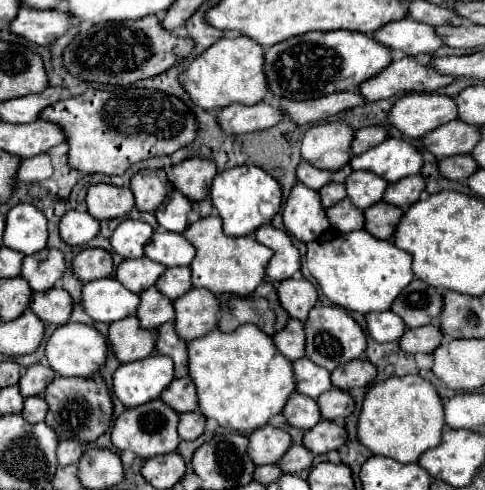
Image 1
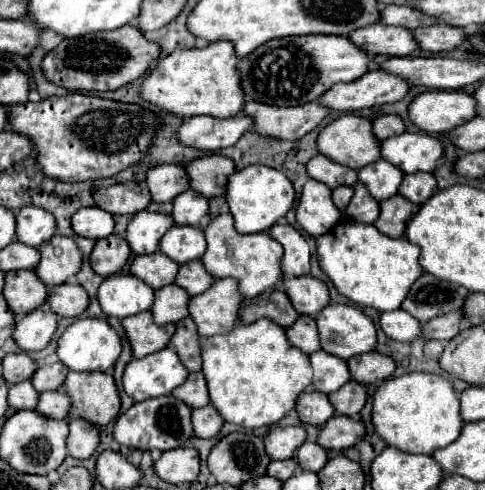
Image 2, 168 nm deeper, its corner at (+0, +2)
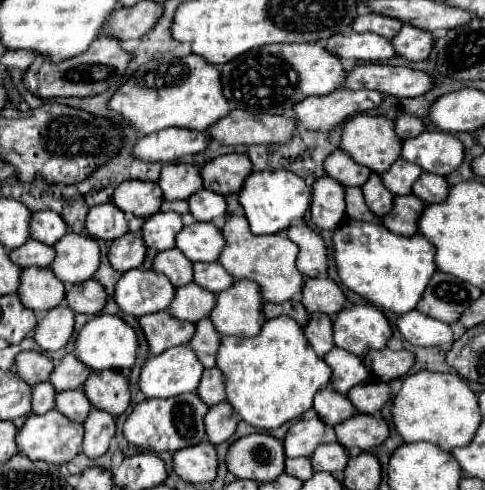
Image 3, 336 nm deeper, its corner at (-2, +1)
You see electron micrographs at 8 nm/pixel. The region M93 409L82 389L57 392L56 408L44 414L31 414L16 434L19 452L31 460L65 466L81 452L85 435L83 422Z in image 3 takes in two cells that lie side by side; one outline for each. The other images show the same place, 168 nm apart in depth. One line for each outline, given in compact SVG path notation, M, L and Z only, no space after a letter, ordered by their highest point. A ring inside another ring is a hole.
M82 389L61 391L56 394L56 410L72 421L83 423L91 409L93 405Z
M56 408L44 414L31 414L25 422L16 434L16 444L20 454L29 459L65 466L81 452L85 435L83 423L68 419Z

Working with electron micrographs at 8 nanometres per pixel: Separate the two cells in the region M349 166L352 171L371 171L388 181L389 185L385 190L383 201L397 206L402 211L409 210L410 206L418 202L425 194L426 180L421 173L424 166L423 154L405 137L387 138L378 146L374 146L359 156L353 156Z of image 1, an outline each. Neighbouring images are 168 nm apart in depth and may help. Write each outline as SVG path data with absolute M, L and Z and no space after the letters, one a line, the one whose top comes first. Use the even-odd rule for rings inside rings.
M405 137L387 138L378 146L353 156L349 165L354 170L371 171L388 183L421 173L424 158Z
M422 173L402 178L397 182L389 183L385 190L383 201L397 206L402 211L409 210L410 206L424 196L426 180Z

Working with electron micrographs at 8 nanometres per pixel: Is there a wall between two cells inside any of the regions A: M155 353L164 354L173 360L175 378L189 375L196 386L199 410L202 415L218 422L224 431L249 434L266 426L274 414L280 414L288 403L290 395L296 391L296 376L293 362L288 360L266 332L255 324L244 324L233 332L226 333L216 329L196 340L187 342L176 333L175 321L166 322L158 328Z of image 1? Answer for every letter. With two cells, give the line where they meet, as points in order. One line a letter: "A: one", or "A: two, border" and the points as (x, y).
A: two, border (188, 342), (186, 344), (186, 351), (188, 354), (189, 374)

